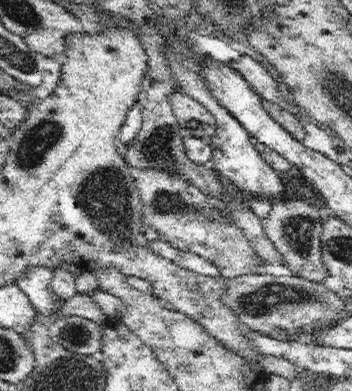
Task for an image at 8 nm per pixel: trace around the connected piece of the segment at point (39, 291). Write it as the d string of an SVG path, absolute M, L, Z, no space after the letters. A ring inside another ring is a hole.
M28 265L26 273L17 280L17 285L26 293L36 313L40 313L49 318L57 310L59 304L50 289L52 277L52 269Z

